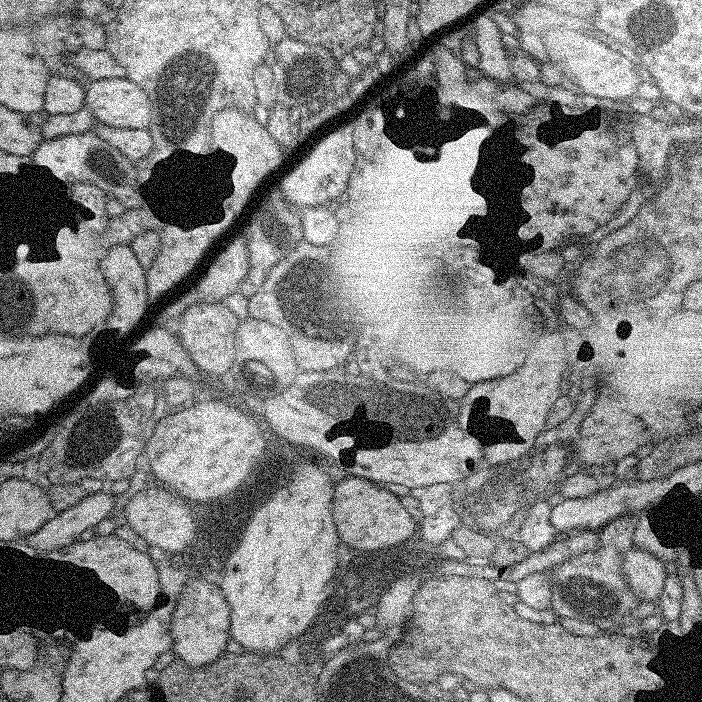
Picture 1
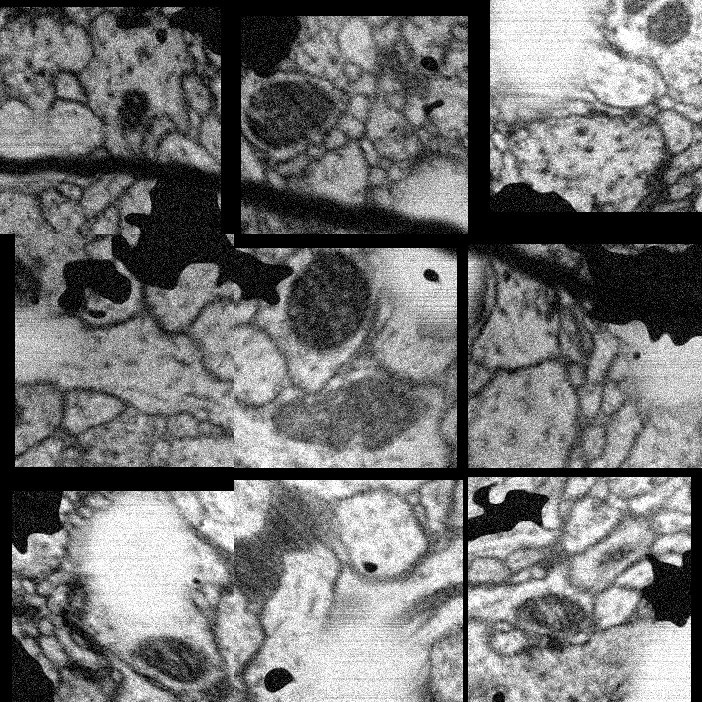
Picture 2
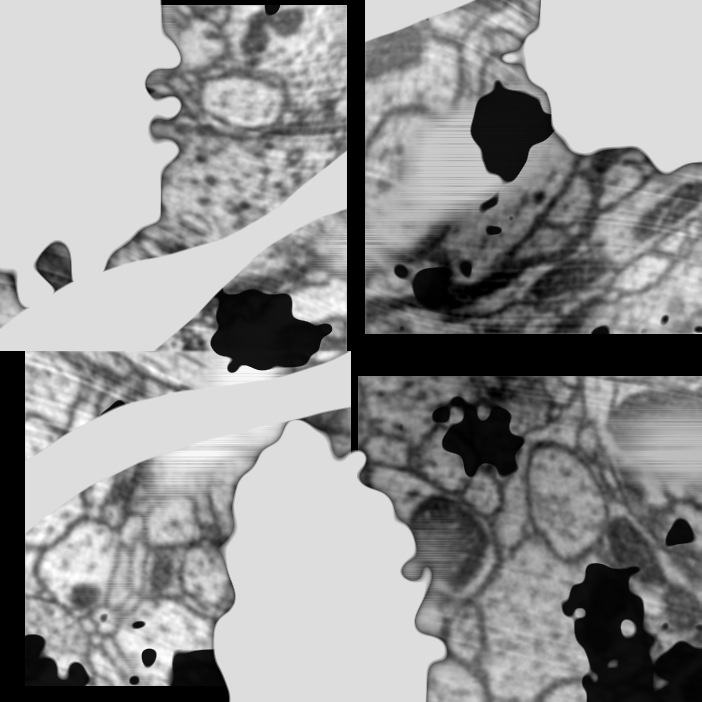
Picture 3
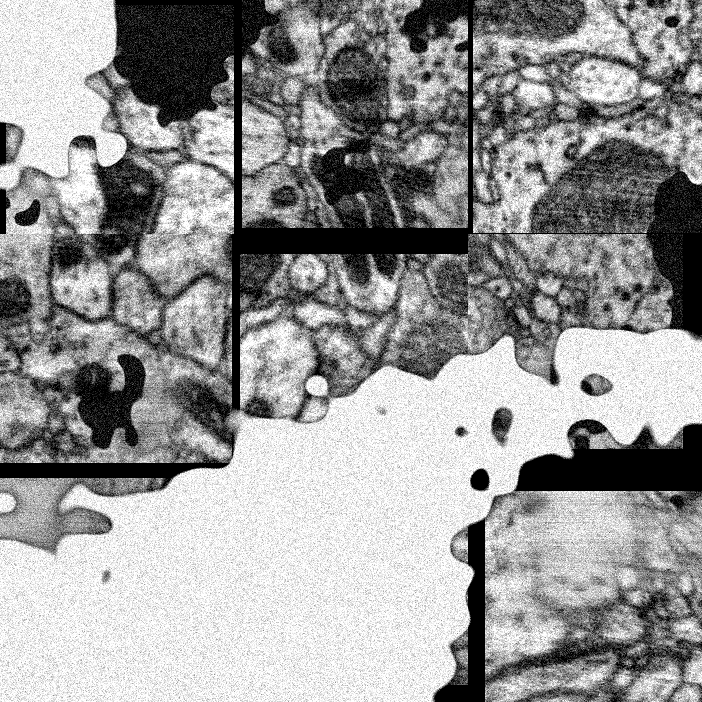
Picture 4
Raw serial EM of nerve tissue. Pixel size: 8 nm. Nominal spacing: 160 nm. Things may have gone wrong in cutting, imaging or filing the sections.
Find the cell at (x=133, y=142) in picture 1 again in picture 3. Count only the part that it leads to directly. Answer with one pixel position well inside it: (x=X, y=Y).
(x=482, y=492)

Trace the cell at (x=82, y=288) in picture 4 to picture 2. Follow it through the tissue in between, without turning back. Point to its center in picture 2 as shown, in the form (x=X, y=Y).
(x=62, y=213)

